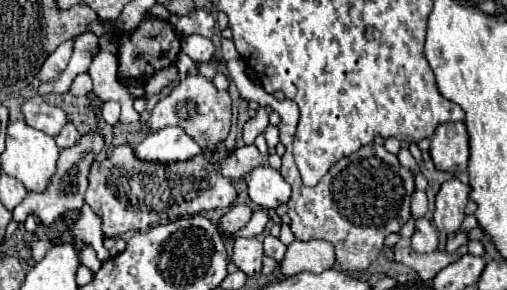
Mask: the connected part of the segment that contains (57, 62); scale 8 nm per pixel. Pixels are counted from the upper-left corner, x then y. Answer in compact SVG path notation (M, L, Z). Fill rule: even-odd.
M67 39L65 43L61 43L49 57L47 57L47 61L43 63L43 67L41 67L41 71L39 71L39 79L41 81L49 81L49 79L57 79L61 73L63 73L63 69L67 67L67 63L69 63L69 59L71 59L71 55L73 55L73 39Z

